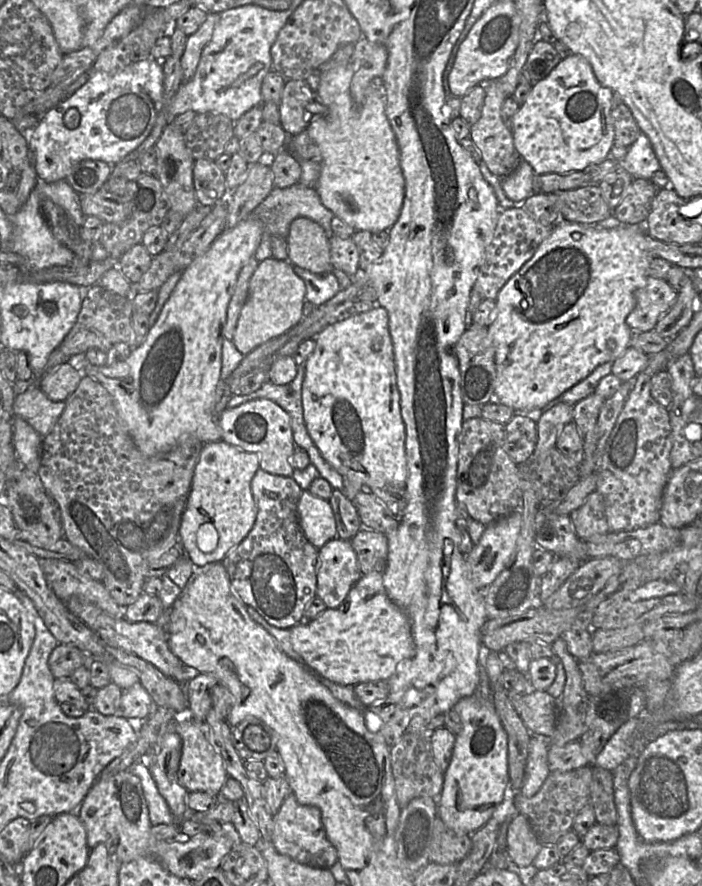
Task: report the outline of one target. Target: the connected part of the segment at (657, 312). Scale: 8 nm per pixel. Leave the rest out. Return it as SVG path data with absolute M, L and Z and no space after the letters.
M648 277L646 285L634 293L636 304L627 316L626 323L634 333L653 331L660 320L676 303L678 292L667 281Z

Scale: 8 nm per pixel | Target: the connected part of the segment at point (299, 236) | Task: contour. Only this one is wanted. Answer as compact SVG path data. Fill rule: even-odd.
M306 217L295 218L290 224L287 244L287 260L293 266L315 274L331 272L342 289L354 282L354 278L332 265L329 236L317 222Z

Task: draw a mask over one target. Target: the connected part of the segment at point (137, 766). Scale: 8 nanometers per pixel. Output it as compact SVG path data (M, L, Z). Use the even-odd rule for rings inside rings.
M138 760L127 770L136 775L141 781L152 826L175 824L176 819L171 813L167 802L160 794L149 768L145 766L141 760Z

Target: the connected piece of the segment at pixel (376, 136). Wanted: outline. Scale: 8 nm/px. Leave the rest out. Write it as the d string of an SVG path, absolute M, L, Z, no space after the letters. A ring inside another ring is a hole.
M350 62L345 66L319 72L312 78L306 79L310 88L316 92L316 102L326 107L326 112L310 116L309 124L305 129L321 153L321 170L315 190L322 204L334 216L342 219L356 231L388 231L398 220L405 197L405 180L400 168L399 148L386 116L383 84L372 84L367 89L365 103L357 106L350 94L353 74L353 66Z

